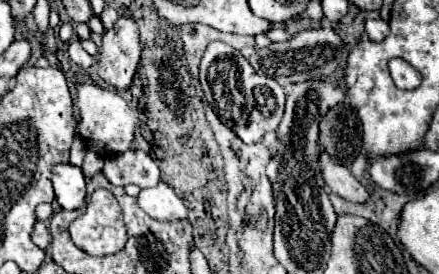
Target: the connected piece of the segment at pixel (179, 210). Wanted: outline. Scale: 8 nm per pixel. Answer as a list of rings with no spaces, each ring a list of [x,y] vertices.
[[[159,182],[153,188],[143,188],[139,192],[139,206],[151,218],[161,220],[161,222],[187,218],[187,206],[175,194],[175,190],[171,186],[167,186],[165,182]]]

